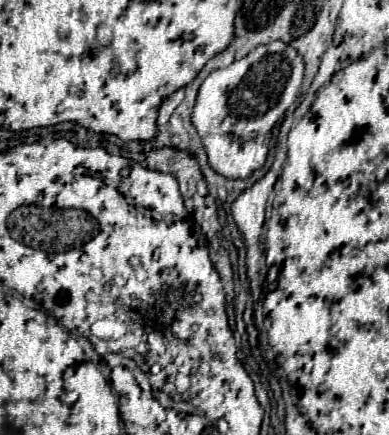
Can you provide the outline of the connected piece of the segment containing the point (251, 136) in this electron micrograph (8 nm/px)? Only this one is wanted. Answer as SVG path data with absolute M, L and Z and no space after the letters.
M280 40L262 44L250 52L250 56L208 74L198 90L192 124L202 138L202 146L214 172L232 180L242 180L264 166L268 156L266 136L296 102L302 80L302 56L290 44Z

